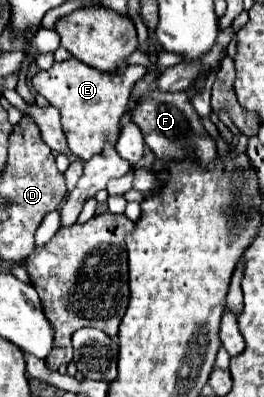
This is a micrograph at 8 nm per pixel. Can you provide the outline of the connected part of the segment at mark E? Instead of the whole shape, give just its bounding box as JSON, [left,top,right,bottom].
[33,58,145,162]

